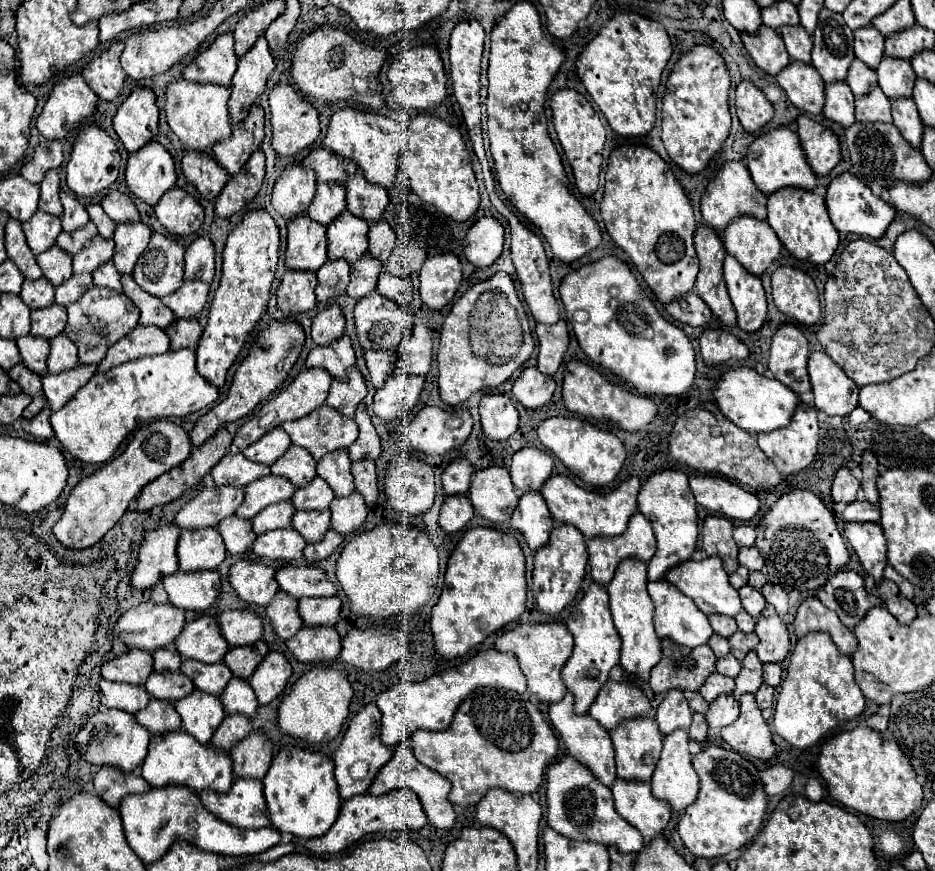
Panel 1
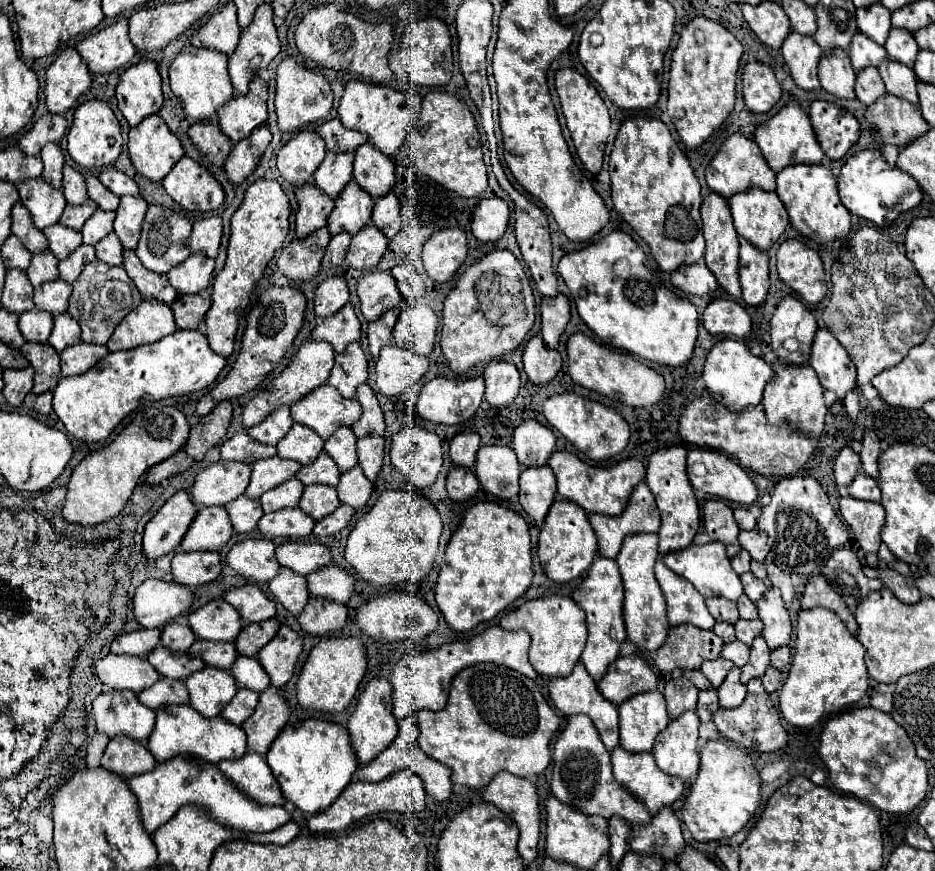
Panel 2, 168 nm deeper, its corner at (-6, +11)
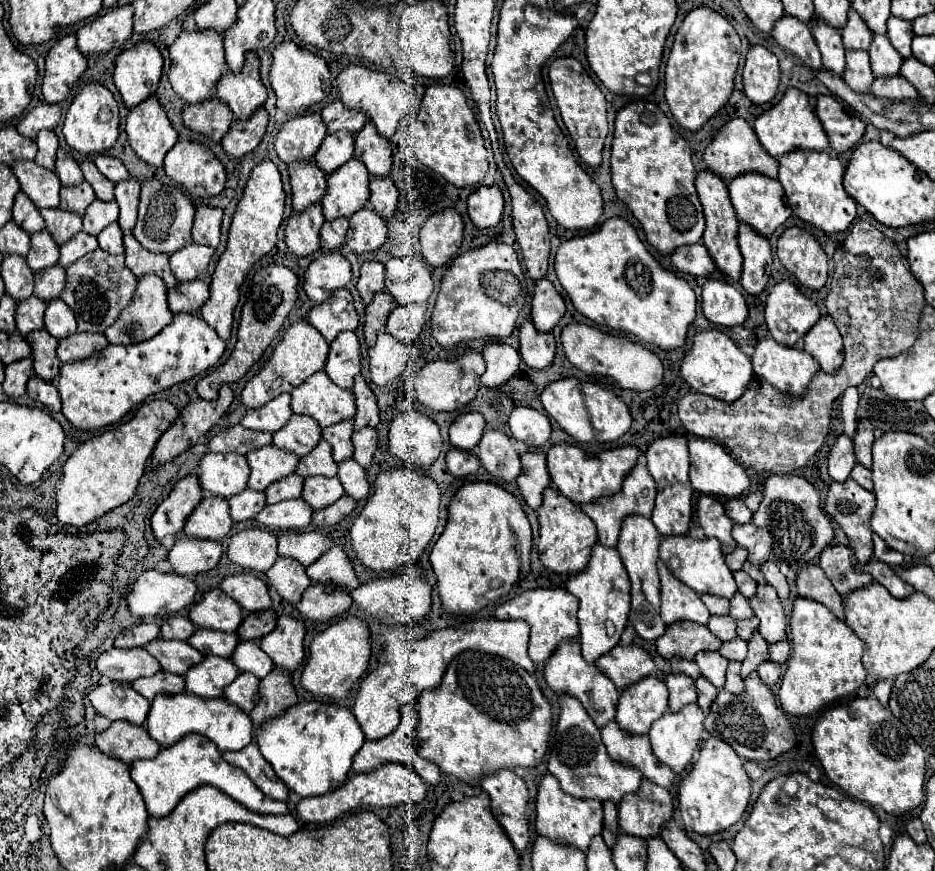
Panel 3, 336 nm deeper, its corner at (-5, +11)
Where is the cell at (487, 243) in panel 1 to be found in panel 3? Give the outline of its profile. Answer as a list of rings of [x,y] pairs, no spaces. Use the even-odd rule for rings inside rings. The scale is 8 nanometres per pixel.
[[[479,187],[469,195],[467,209],[475,227],[495,227],[503,217],[503,195],[497,187]]]

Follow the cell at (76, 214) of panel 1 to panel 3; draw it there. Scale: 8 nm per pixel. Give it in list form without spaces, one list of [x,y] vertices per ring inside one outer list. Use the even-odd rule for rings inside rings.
[[[59,149],[59,153],[57,153],[57,175],[65,187],[77,187],[83,179],[83,173],[81,173],[81,167],[77,165],[77,161],[73,157],[69,157],[63,149]]]

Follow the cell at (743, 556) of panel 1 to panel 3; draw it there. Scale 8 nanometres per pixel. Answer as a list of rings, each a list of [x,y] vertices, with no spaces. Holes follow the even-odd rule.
[[[753,523],[747,525],[733,525],[733,539],[739,547],[745,547],[749,551],[749,561],[753,565],[761,565],[771,555],[771,533],[767,529],[761,529]]]

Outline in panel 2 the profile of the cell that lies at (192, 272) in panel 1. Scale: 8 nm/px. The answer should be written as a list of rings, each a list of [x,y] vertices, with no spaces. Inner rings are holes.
[[[218,215],[194,221],[192,235],[190,235],[192,253],[216,257],[218,247],[220,247],[220,239],[222,239],[222,219]]]

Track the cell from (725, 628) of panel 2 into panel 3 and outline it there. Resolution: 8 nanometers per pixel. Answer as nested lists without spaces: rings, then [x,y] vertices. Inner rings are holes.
[[[713,615],[711,619],[709,619],[709,631],[715,635],[715,637],[719,637],[721,641],[731,641],[731,639],[735,639],[737,637],[737,633],[735,633],[735,619],[731,619],[729,615],[723,615],[723,617],[717,617],[717,615]]]

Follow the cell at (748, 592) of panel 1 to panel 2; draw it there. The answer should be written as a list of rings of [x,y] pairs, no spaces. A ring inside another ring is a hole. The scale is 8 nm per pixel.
[[[752,573],[740,575],[740,581],[742,581],[742,585],[744,585],[744,595],[746,595],[750,601],[754,601],[754,603],[756,603],[758,597],[762,597],[762,593],[766,591],[764,581],[756,579]]]

